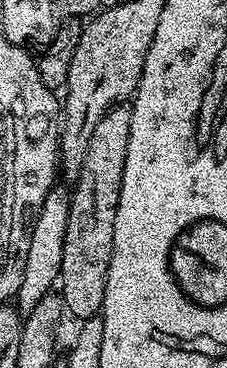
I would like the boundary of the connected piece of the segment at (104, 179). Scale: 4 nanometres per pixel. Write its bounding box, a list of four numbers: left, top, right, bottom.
[59,104,132,320]

